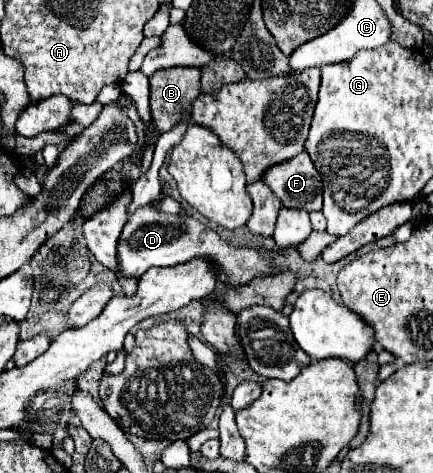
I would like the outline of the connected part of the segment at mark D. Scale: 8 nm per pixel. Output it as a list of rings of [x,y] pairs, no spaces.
[[[140,207],[132,219],[122,229],[118,239],[118,259],[120,271],[118,279],[140,277],[150,267],[172,267],[178,263],[186,263],[194,257],[208,257],[218,267],[218,279],[222,283],[230,283],[234,287],[248,283],[256,275],[270,273],[270,261],[262,259],[262,255],[254,249],[234,249],[226,241],[222,241],[216,231],[196,221],[190,215],[166,215],[156,211],[154,207]]]

